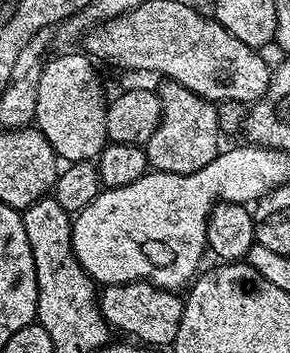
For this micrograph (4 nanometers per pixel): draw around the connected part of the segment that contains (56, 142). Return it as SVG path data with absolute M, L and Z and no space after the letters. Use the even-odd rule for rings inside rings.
M66 51L39 70L35 126L65 162L92 161L108 143L107 97L94 73L93 60L83 52Z

